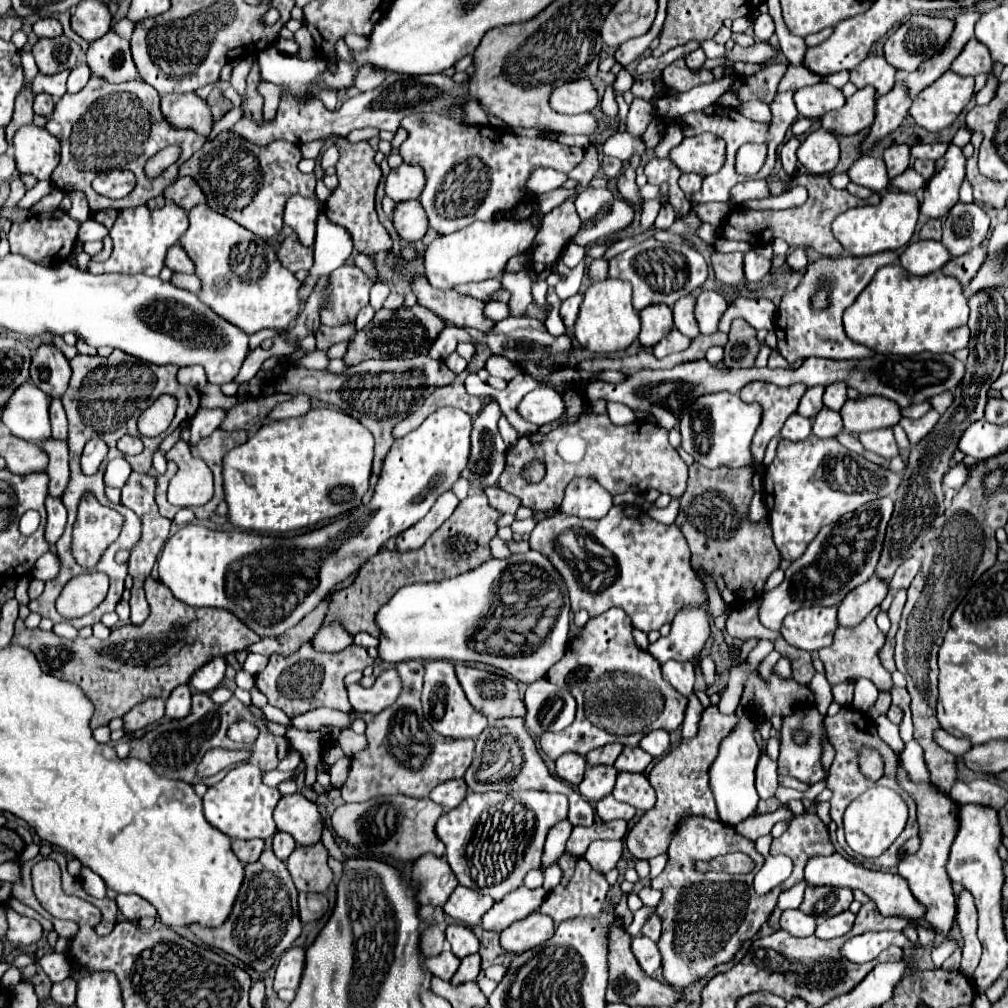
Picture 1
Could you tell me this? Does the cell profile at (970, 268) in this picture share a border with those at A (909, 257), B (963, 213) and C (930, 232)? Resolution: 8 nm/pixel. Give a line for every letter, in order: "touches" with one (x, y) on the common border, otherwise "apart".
A: touches (946, 262)
B: touches (967, 251)
C: apart

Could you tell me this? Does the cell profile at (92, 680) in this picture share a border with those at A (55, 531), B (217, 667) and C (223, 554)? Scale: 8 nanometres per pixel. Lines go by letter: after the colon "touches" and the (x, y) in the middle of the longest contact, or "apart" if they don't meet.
A: apart
B: touches (202, 666)
C: touches (209, 606)

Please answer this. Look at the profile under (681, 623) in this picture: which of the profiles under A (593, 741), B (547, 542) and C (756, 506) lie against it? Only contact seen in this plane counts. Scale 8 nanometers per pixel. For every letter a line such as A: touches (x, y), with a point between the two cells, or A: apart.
A: touches (654, 656)
B: touches (685, 605)
C: apart

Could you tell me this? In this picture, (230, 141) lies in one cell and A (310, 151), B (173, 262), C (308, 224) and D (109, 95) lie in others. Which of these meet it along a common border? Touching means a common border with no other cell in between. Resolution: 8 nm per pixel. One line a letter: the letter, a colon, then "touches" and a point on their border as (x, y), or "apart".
A: touches (300, 151)
B: apart
C: touches (287, 199)
D: touches (189, 158)

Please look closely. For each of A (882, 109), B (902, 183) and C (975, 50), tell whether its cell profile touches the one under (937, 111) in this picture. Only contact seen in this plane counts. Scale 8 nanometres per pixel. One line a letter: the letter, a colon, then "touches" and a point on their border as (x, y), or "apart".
A: touches (909, 107)
B: apart
C: touches (961, 75)

